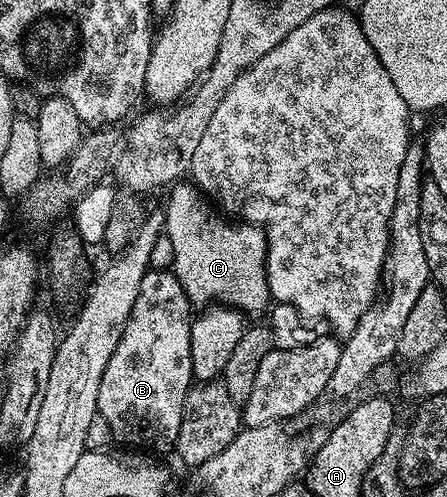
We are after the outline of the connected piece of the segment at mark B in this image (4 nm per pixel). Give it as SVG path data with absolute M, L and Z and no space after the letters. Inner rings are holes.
M150 270L142 278L138 298L124 324L122 338L118 338L118 346L114 346L114 352L110 354L110 362L106 362L106 372L102 374L102 386L98 386L96 411L106 418L117 445L148 454L171 453L175 449L188 389L194 384L190 366L190 326L193 319L193 305L189 304L186 290L182 290L182 282L178 282L175 272Z

